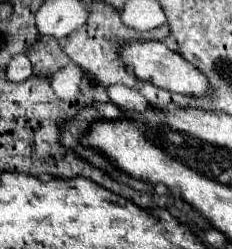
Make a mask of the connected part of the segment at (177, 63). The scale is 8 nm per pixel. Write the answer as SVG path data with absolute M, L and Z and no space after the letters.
M131 42L121 48L121 58L125 66L133 68L137 78L149 80L155 86L165 88L169 92L185 96L207 96L211 90L205 74L201 74L201 70L197 70L197 66L193 66L191 62L185 62L185 58L181 58L179 52L171 50L163 42Z

